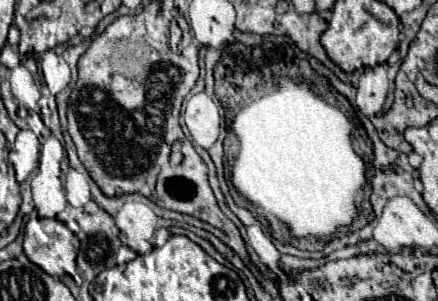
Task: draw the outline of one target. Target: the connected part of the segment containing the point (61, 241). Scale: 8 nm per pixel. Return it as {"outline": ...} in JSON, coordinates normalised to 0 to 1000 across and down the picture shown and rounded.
{"outline":[[[68,724],[55,764],[55,837],[114,917],[169,910],[183,804],[130,728]]]}

